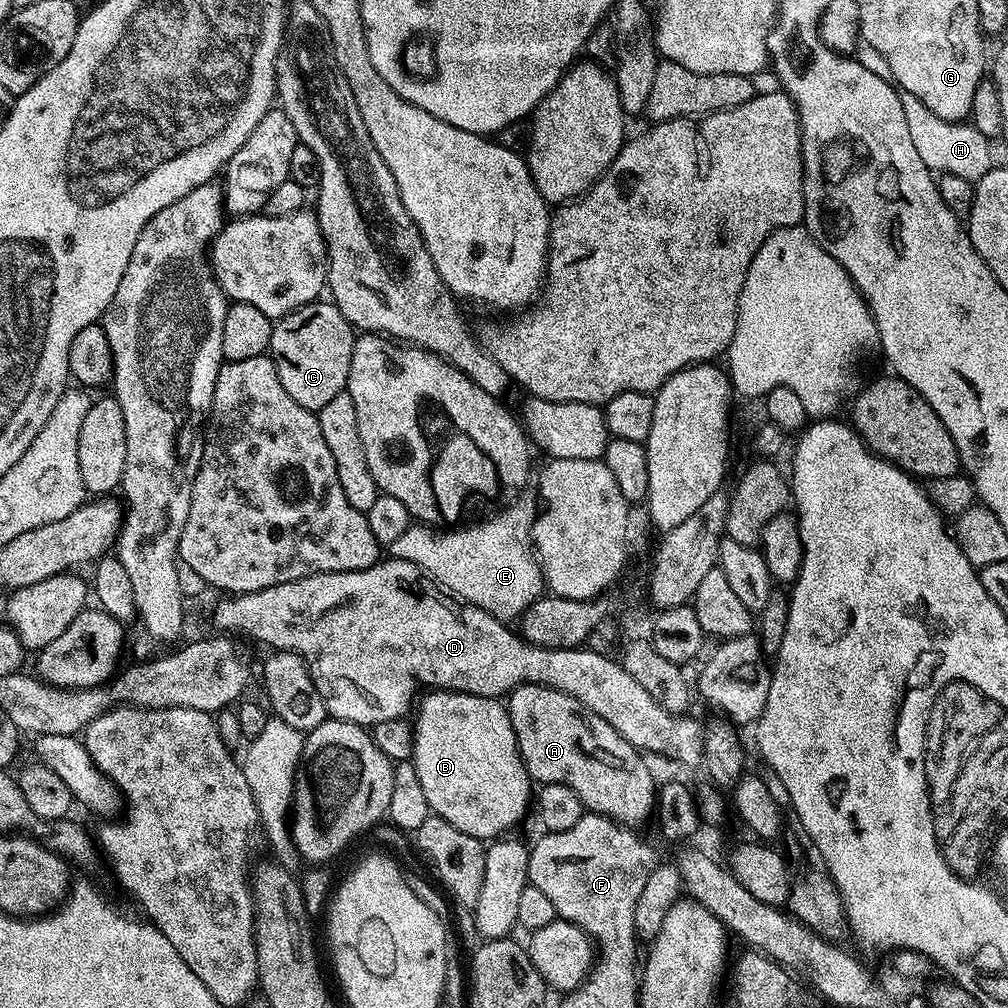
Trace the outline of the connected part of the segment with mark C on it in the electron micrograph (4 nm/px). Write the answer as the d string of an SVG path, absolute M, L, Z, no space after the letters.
M313 302L282 316L272 325L270 355L286 394L309 412L319 412L334 394L345 391L350 358L356 345L354 329L331 302Z

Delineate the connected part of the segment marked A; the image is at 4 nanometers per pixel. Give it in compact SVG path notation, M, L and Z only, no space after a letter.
M523 684L509 692L506 707L524 768L537 785L570 786L589 813L605 816L625 826L640 826L636 824L642 823L651 812L653 815L658 804L658 783L644 761L647 759L638 749L630 746L630 742L626 742L626 738L622 738L622 734L618 734L606 718L598 718L594 710L586 710L586 706L570 698L570 694L537 684Z

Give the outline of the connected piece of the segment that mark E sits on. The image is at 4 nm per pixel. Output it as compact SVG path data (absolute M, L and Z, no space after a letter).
M524 494L497 511L500 512L497 516L473 528L437 530L432 526L410 526L402 538L390 545L390 556L393 560L414 562L414 566L421 568L426 576L435 580L445 593L451 594L457 601L473 604L494 618L512 622L540 599L545 587L532 541L532 524L537 511L537 501Z

